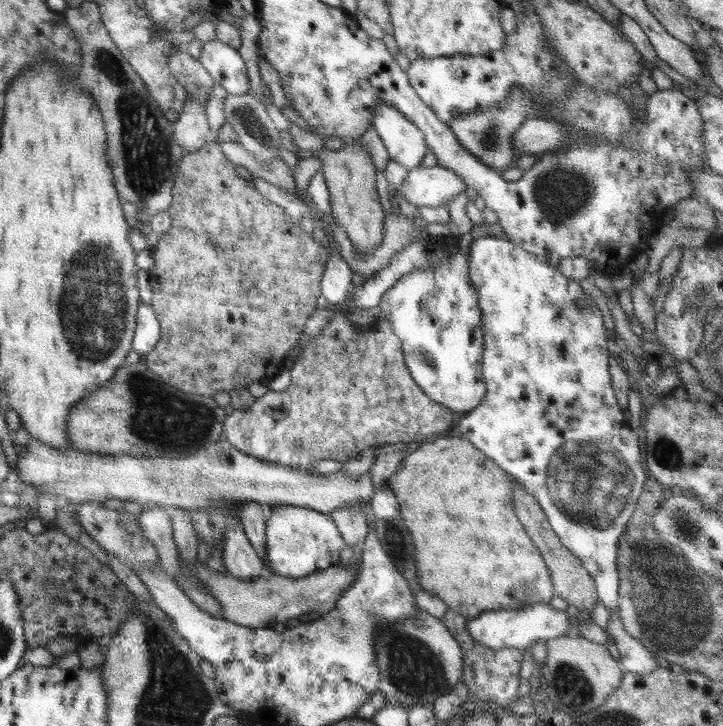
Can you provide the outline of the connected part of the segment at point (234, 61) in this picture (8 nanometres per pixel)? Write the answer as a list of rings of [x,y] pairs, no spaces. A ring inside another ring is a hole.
[[[218,40],[204,43],[198,61],[227,94],[242,95],[250,91],[246,65],[232,46]]]

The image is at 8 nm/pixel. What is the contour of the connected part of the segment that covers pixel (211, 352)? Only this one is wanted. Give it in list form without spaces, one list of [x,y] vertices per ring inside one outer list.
[[[210,139],[197,152],[183,154],[178,175],[174,179],[171,190],[172,203],[167,210],[172,217],[172,224],[168,232],[159,237],[158,244],[153,249],[155,265],[148,271],[154,292],[151,305],[158,318],[161,333],[156,346],[146,355],[145,364],[154,374],[160,374],[164,382],[181,391],[197,395],[213,396],[216,392],[231,393],[234,388],[248,389],[248,386],[254,382],[268,384],[274,375],[284,372],[288,352],[296,345],[306,328],[306,321],[317,309],[317,300],[321,296],[320,283],[327,263],[326,249],[322,247],[322,243],[306,233],[300,222],[297,224],[292,222],[282,207],[265,199],[257,191],[257,184],[240,177],[234,170],[234,166],[235,164],[230,164],[223,154],[222,145]]]

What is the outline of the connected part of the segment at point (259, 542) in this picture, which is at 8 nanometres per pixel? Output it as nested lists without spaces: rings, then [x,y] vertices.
[[[242,502],[241,504],[241,524],[244,533],[256,555],[264,562],[267,560],[266,551],[266,522],[263,512],[259,508],[260,504],[252,502]]]

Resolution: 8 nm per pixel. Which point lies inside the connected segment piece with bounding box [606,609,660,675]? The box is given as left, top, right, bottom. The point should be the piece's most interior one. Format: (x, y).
(635, 658)

